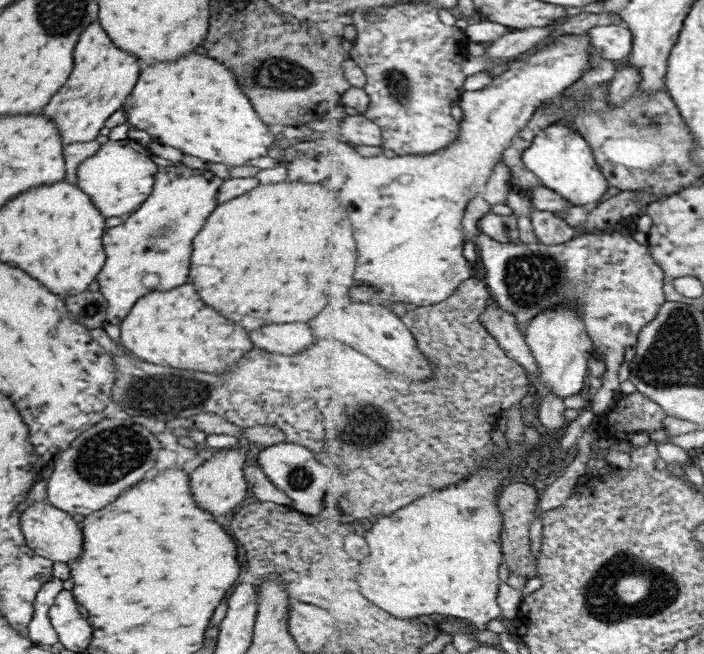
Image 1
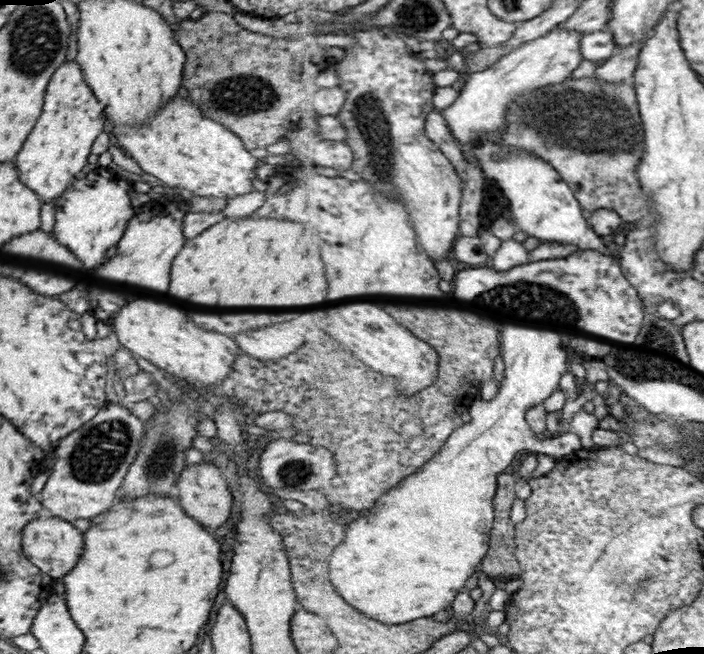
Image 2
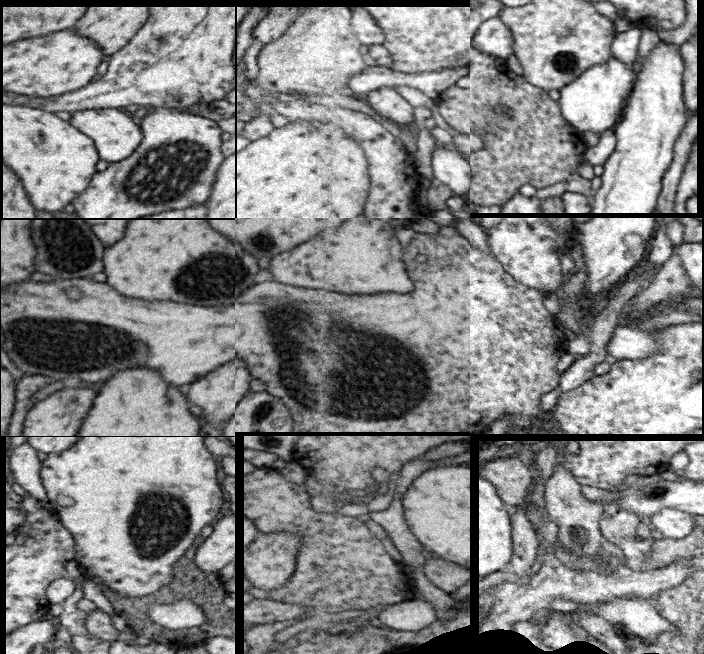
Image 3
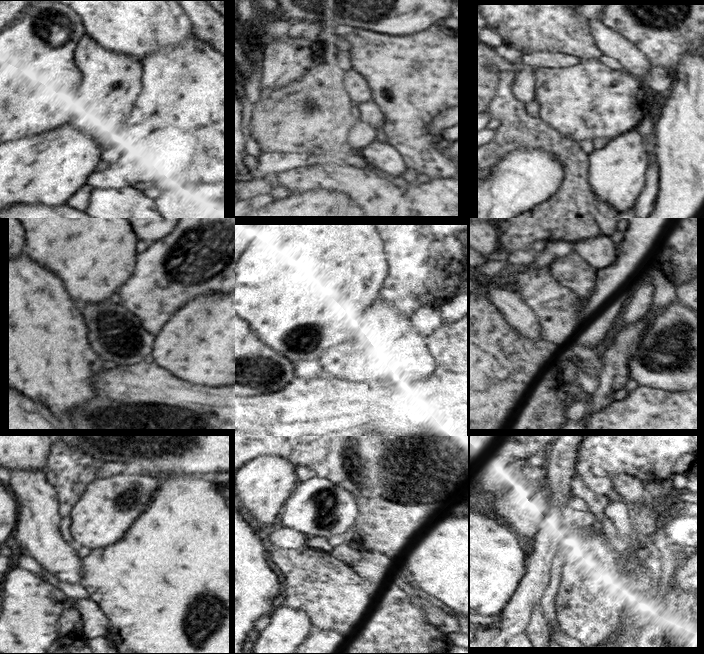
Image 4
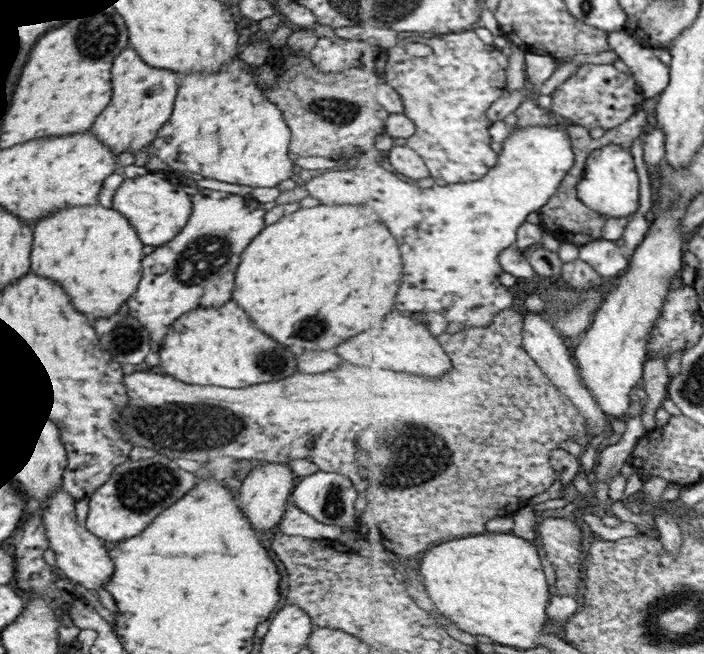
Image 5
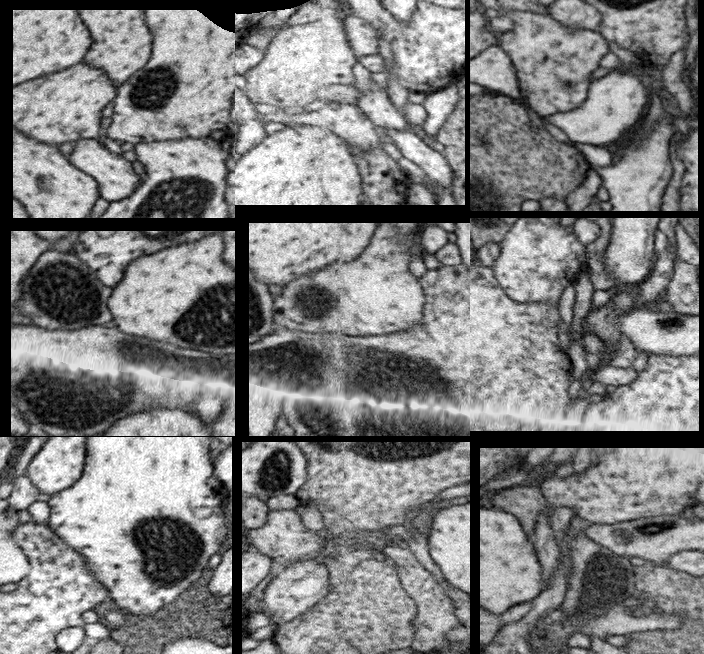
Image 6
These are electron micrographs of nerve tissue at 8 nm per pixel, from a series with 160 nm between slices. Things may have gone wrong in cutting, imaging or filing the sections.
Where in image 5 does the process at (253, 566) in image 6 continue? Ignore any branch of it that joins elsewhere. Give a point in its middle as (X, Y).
(288, 631)

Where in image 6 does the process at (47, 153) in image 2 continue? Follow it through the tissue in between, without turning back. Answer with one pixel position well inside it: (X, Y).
(120, 45)

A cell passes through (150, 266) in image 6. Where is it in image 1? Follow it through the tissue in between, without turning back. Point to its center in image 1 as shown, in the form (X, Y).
(172, 328)

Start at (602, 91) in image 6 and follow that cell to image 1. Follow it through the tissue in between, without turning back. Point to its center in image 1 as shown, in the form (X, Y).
(564, 159)

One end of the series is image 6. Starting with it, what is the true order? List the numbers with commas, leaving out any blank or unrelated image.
6, 3, 4, 5, 1, 2

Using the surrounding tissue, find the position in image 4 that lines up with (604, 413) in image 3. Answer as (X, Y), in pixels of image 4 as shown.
(622, 443)

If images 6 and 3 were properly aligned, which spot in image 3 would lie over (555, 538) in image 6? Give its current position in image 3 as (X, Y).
(536, 503)

